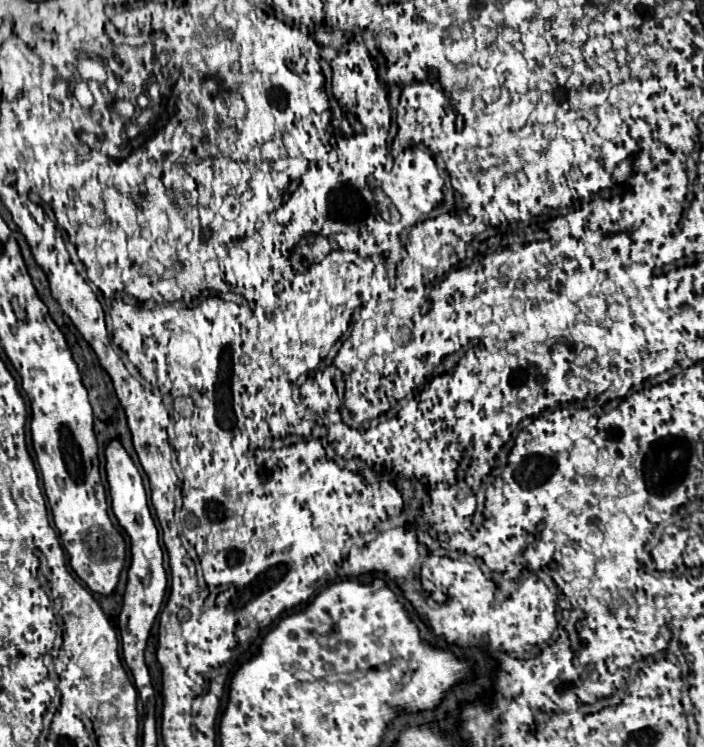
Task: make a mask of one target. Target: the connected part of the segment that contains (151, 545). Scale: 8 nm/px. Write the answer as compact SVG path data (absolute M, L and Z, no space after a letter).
M112 440L106 448L106 476L110 484L110 498L112 498L112 512L118 524L130 536L130 568L126 580L126 592L122 600L122 610L118 616L118 628L122 636L122 656L126 666L134 676L134 686L139 698L147 702L154 697L152 680L146 664L144 664L144 648L150 636L150 628L162 608L164 592L166 592L166 572L162 566L162 548L158 544L158 530L148 510L148 499L142 476L134 466L132 458L126 454L118 440Z

